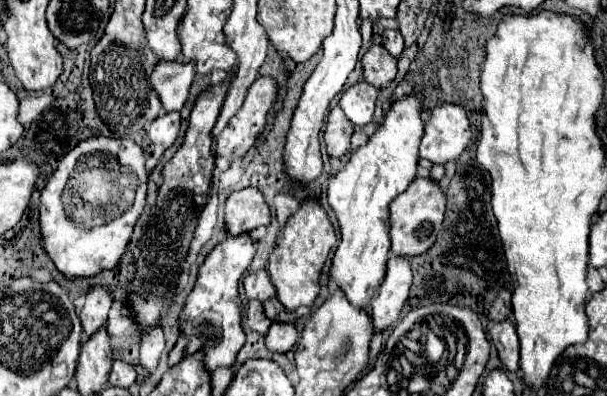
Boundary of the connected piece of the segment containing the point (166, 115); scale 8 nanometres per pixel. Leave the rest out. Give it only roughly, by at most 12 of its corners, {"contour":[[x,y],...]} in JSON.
{"contour":[[179,112],[159,114],[147,128],[151,142],[169,148],[179,134]]}

